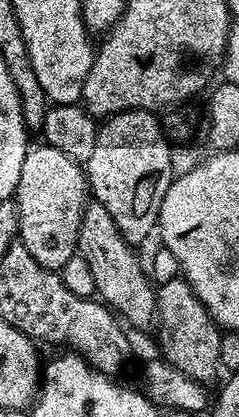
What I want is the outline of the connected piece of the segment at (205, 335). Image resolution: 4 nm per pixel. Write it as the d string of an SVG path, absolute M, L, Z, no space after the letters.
M178 277L155 287L155 323L159 327L158 354L161 358L185 377L211 385L215 374L221 371L221 328L186 279Z

